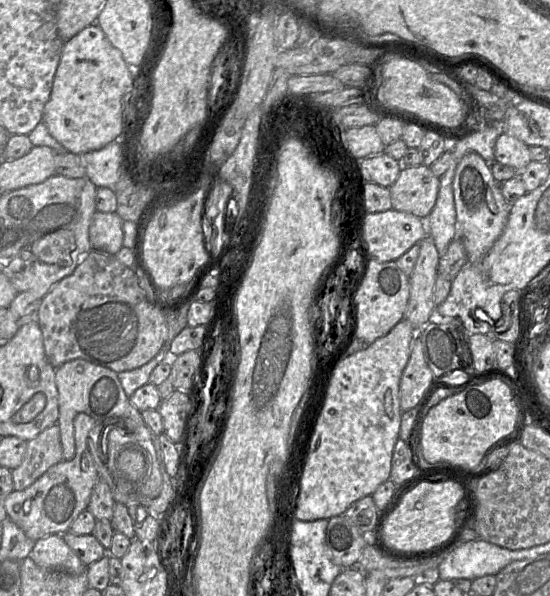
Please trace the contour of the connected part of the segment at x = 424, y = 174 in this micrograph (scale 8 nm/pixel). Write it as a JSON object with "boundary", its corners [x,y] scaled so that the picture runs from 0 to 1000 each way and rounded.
{"boundary":[[[765,275],[756,280],[731,280],[724,299],[707,315],[713,351],[775,369],[793,341],[798,315],[800,300],[785,290],[778,279]]]}

